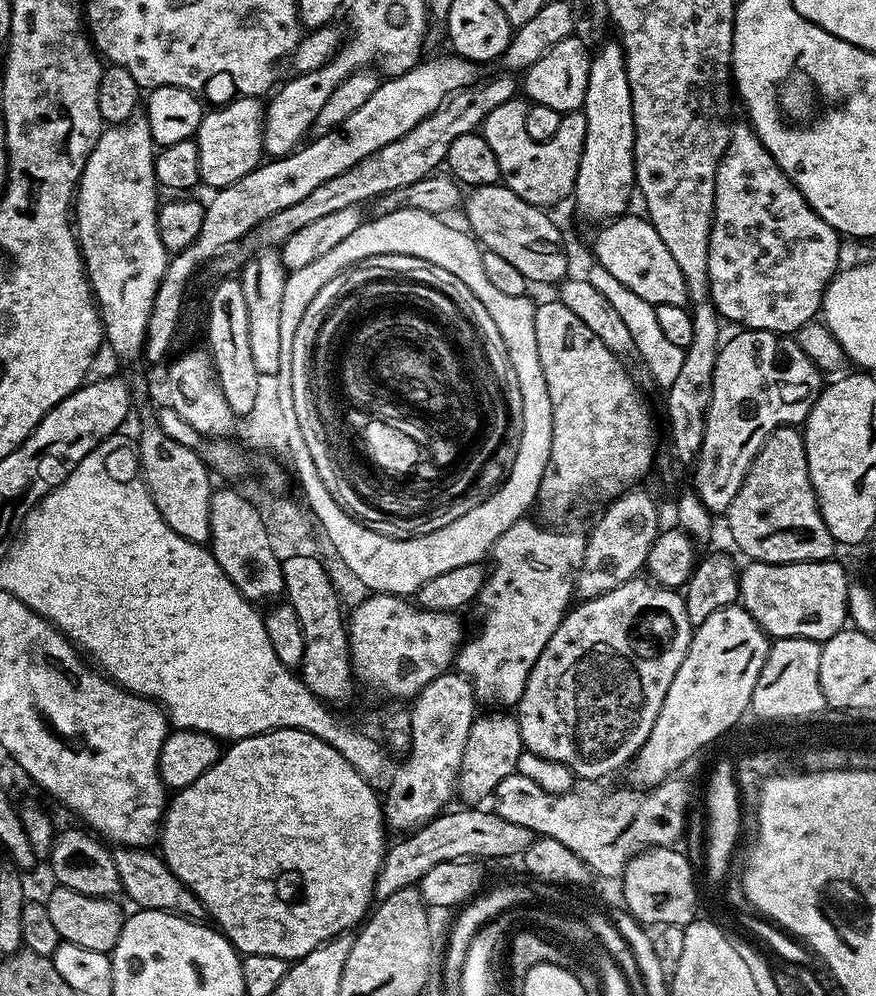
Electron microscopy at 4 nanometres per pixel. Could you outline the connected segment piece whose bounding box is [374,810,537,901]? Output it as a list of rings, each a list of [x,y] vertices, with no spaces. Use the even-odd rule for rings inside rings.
[[[494,810],[452,811],[441,813],[385,851],[383,864],[375,880],[374,898],[377,901],[385,900],[398,890],[417,885],[425,872],[438,866],[440,862],[469,858],[483,860],[482,858],[519,857],[536,841],[536,832],[508,822]]]

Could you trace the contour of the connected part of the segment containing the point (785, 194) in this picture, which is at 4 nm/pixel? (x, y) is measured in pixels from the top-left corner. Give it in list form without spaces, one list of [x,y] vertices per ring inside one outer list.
[[[737,123],[732,130],[732,137],[728,143],[726,154],[718,166],[716,175],[716,205],[712,215],[712,229],[710,230],[710,242],[708,243],[708,295],[716,311],[725,321],[733,320],[734,323],[743,325],[745,329],[757,332],[779,332],[781,334],[794,334],[804,324],[811,324],[817,319],[824,302],[824,292],[828,288],[833,276],[841,267],[840,240],[841,233],[835,232],[820,215],[808,205],[806,198],[794,186],[794,182],[781,170],[778,162],[766,150],[766,146],[758,138],[758,134],[752,129],[751,123]]]

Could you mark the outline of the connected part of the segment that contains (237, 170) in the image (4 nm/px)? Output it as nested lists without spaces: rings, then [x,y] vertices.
[[[237,95],[235,99],[230,101],[224,109],[205,111],[194,137],[198,146],[200,184],[204,186],[209,184],[209,189],[212,190],[225,188],[238,182],[238,178],[260,167],[262,157],[265,155],[265,105],[255,96]]]

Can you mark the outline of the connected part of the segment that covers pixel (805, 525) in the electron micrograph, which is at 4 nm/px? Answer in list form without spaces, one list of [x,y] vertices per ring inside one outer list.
[[[799,427],[776,428],[768,435],[762,450],[758,450],[742,486],[738,486],[738,494],[734,494],[734,502],[730,502],[726,519],[733,542],[748,555],[749,561],[797,564],[833,559],[835,552],[832,551],[837,551],[838,545],[830,530],[826,530],[826,522],[822,522],[818,498],[814,494],[814,486],[810,482],[810,470],[806,466],[804,433]]]

